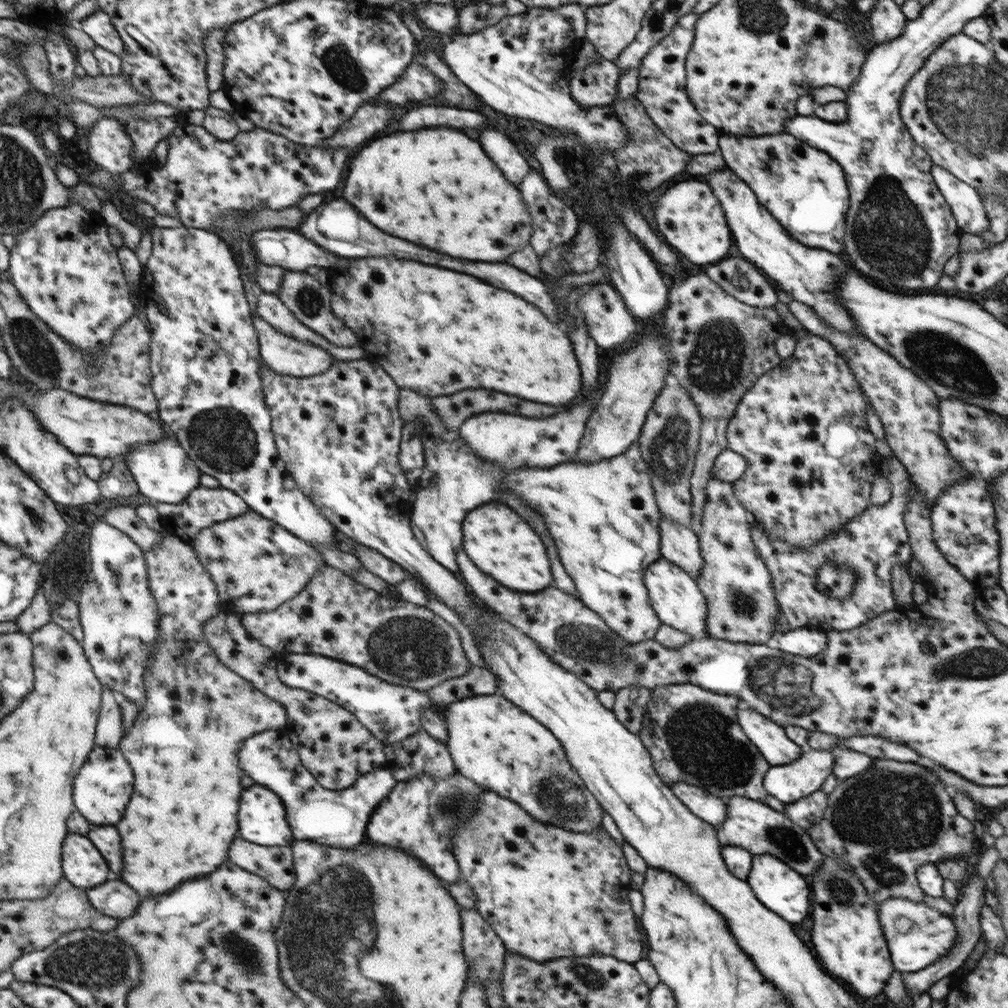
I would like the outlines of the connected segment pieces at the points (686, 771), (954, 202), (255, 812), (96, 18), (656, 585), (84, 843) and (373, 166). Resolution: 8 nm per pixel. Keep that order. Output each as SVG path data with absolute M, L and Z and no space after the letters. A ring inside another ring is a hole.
M693 684L655 686L638 735L651 753L655 770L669 786L686 782L725 800L738 796L760 798L758 801L784 813L783 802L762 788L764 774L771 765L740 726L737 709L741 705L741 698L715 694Z
M935 162L930 174L950 205L958 226L968 234L980 236L989 227L989 220L977 190Z
M253 784L244 794L244 838L262 846L293 846L296 841L295 830L289 821L289 812L284 799L271 788L264 785Z
M99 9L80 24L87 33L96 40L97 44L122 56L126 45L120 31L113 23L110 14Z
M663 557L656 561L656 566L648 570L648 590L652 590L652 602L660 610L660 622L685 632L690 636L708 634L708 602L699 583L679 566L666 561Z
M70 833L63 851L65 877L77 887L89 890L115 877L109 860L88 835Z
M452 128L400 132L367 142L351 162L344 198L360 208L360 212L380 230L432 250L438 246L438 252L442 254L450 256L452 252L452 258L502 262L506 256L530 244L531 215L528 215L521 192L506 182L478 142Z

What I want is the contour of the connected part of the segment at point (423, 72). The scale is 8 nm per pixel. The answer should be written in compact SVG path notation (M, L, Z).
M412 62L402 77L383 92L381 102L390 106L404 106L410 100L426 100L437 97L441 91L438 76L430 70Z

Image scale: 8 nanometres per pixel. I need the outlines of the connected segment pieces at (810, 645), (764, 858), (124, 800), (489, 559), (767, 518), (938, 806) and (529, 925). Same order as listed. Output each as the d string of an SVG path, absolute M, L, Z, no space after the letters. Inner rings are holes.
M802 627L781 633L776 637L778 648L787 654L810 657L820 654L828 646L825 631L817 627Z
M754 854L746 881L759 902L768 910L774 911L788 922L802 922L810 912L810 888L804 876L798 872L794 872L788 863L776 855Z
M97 746L90 760L75 782L75 803L90 822L100 826L116 826L126 816L128 804L134 796L134 770L124 751L119 748Z
M492 502L488 506L480 506L480 510L472 510L467 516L468 522L464 520L462 526L464 550L476 558L476 566L484 566L492 578L500 578L504 586L512 586L516 591L533 593L552 586L546 548L534 528L528 526L528 522L524 522L516 512L504 504Z
M805 332L797 339L791 357L780 362L780 366L775 366L774 370L760 376L755 384L746 391L735 410L734 417L728 422L727 446L728 450L732 450L746 459L748 468L740 481L734 482L730 486L736 496L740 498L740 502L755 516L756 522L760 523L765 531L768 531L775 539L784 539L786 542L792 543L792 546L798 546L800 550L808 550L810 546L814 546L816 541L825 539L830 533L837 533L845 522L860 516L863 510L871 504L872 482L878 472L878 466L876 466L878 454L874 450L874 440L872 440L872 422L866 422L866 414L864 414L869 405L869 398L862 390L860 383L856 381L847 359L840 354L835 344L810 332Z
M875 758L870 768L855 777L838 782L828 795L824 816L808 829L808 834L823 856L844 858L850 864L860 882L868 886L868 894L880 904L888 899L908 899L923 904L923 889L919 886L918 867L926 863L938 864L944 859L965 858L972 863L981 850L982 842L974 835L973 821L961 815L951 794L944 790L940 778L928 768L912 762Z
M483 790L474 818L453 828L451 841L462 878L473 888L476 911L494 928L507 951L538 963L564 956L608 954L634 965L642 958L642 932L628 900L632 872L626 866L622 848L603 827L581 833L541 823L516 801Z

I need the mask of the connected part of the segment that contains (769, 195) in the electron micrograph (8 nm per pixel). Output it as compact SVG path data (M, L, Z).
M788 133L764 134L762 136L734 136L721 134L719 150L728 169L733 170L748 186L767 210L791 235L804 242L804 246L832 250L840 254L844 250L844 220L851 208L850 184L843 167L826 151L818 150L803 139Z

